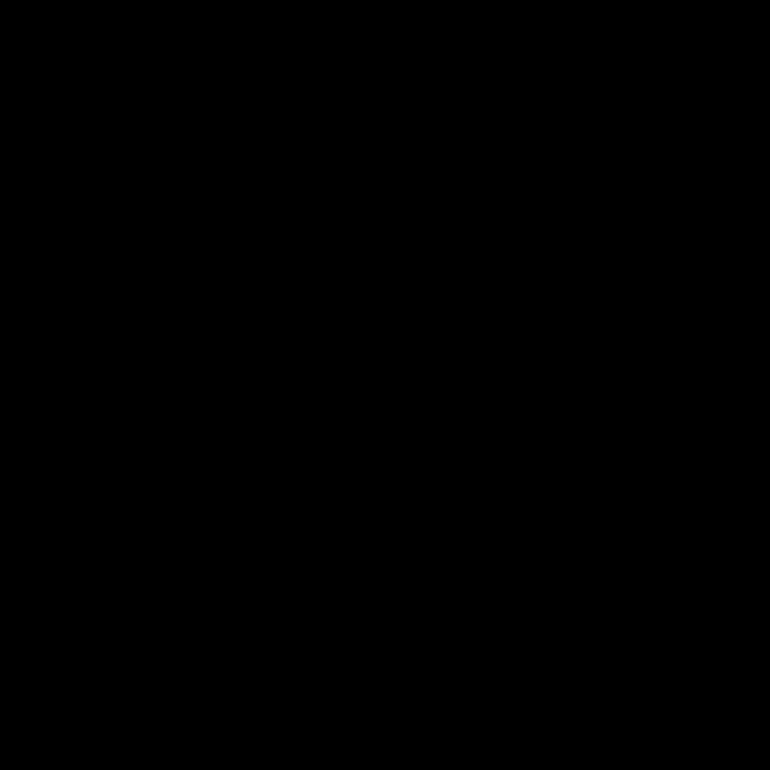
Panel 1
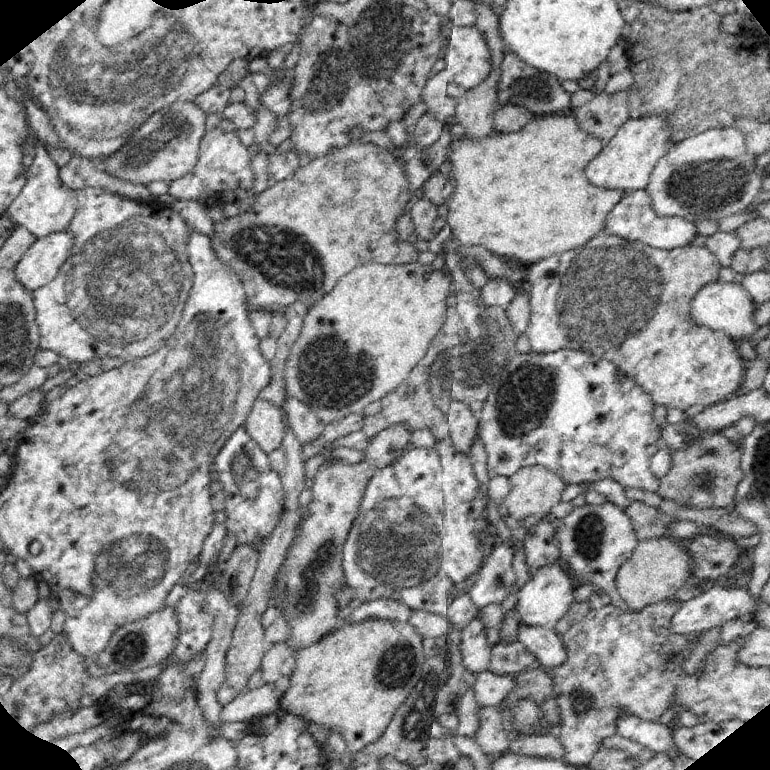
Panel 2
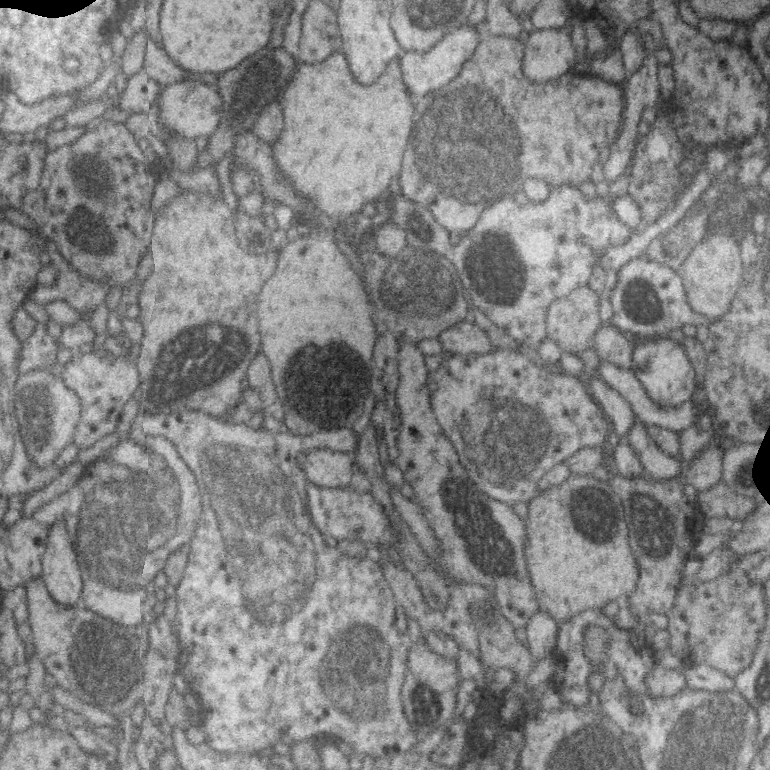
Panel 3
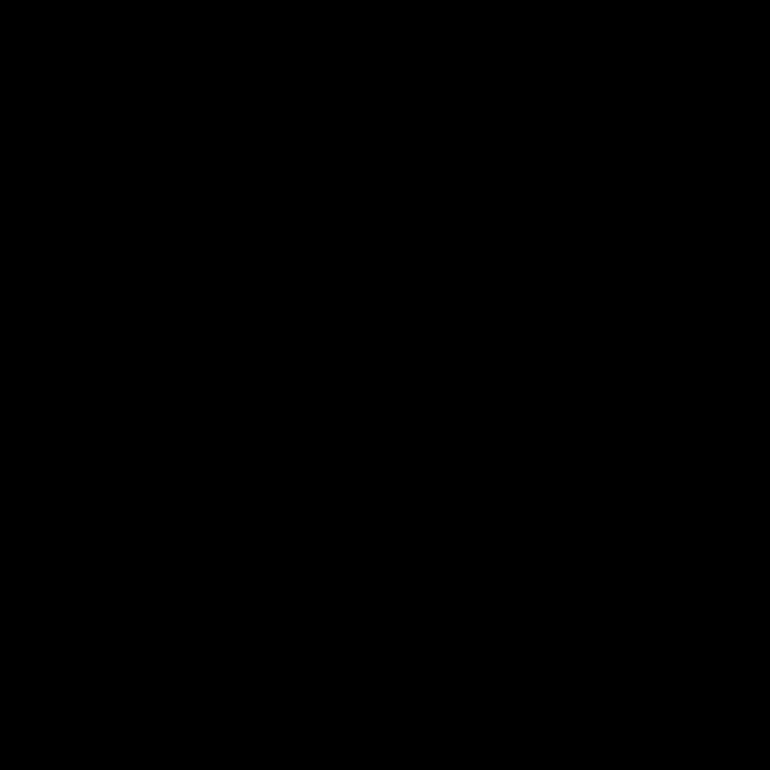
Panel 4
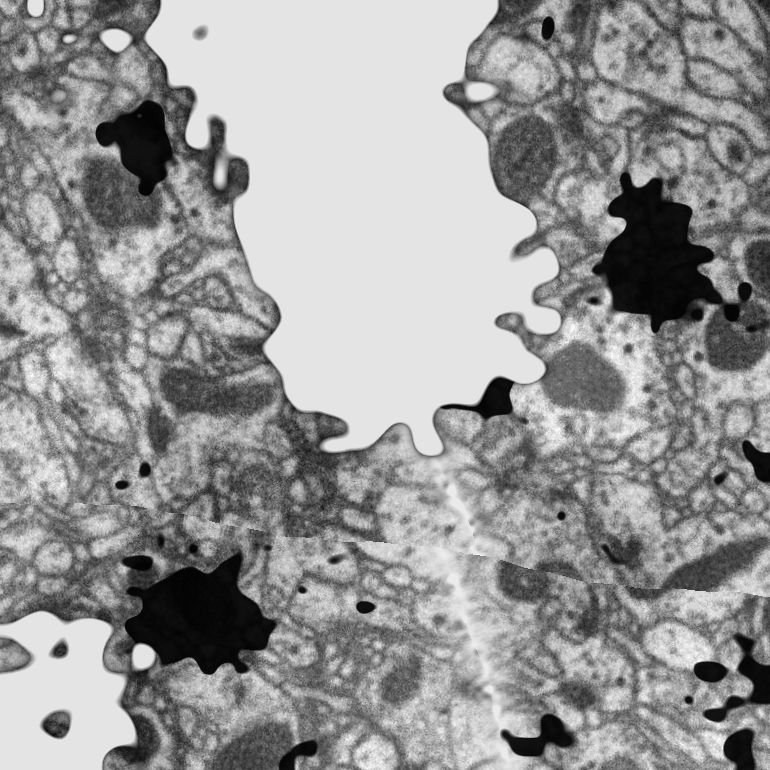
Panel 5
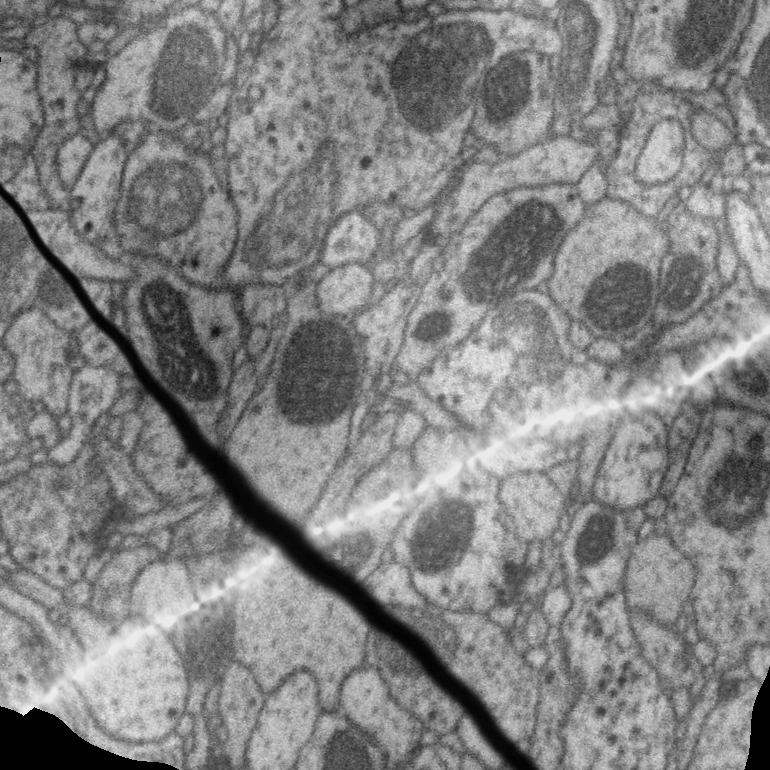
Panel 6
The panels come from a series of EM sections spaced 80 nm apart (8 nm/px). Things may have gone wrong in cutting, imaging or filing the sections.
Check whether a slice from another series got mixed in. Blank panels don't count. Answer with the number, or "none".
5

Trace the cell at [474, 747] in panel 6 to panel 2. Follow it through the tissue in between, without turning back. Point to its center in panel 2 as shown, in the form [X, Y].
[722, 306]

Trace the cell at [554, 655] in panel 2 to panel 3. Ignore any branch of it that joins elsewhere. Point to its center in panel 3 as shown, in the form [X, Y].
[679, 420]

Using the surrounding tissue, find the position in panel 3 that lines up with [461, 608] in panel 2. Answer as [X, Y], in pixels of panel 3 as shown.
[624, 456]

